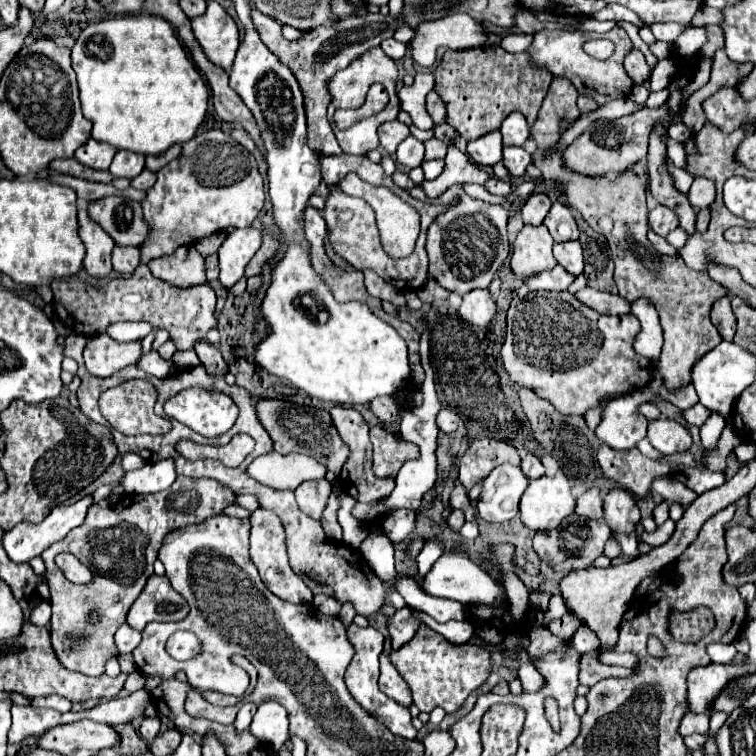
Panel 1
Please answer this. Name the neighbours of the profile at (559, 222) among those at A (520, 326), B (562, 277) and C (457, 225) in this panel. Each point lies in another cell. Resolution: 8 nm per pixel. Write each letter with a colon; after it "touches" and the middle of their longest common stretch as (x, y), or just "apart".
A: apart
B: apart
C: apart

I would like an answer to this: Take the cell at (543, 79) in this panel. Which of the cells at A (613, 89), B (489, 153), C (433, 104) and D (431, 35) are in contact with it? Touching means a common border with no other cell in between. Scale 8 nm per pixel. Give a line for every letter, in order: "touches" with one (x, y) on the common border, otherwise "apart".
A: touches (537, 65)
B: touches (483, 135)
C: touches (443, 102)
D: touches (463, 49)

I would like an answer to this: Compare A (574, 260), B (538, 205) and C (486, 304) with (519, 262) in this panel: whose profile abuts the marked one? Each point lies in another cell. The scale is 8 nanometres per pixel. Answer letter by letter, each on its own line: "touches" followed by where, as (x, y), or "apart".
A: touches (552, 254)
B: touches (534, 225)
C: apart

